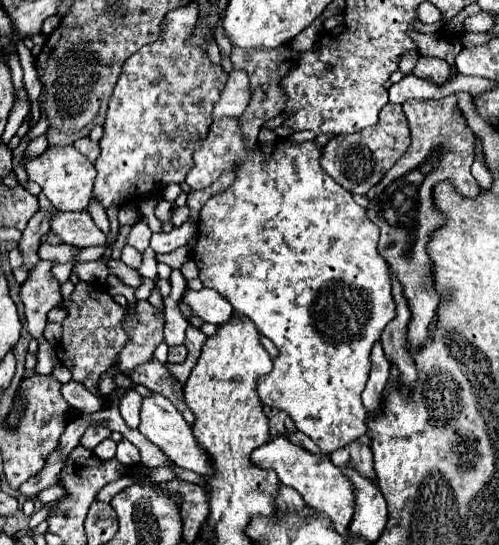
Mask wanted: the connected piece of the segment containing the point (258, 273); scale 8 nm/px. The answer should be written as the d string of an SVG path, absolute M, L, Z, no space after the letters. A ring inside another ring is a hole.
M223 117L223 119L213 121L207 139L195 151L195 155L193 155L195 165L187 173L185 183L191 187L191 191L197 191L197 189L203 189L203 185L211 185L225 171L235 173L235 183L231 185L231 189L223 191L221 195L211 197L205 203L205 207L201 209L201 213L199 213L199 219L201 219L199 221L199 241L193 247L193 261L199 267L199 279L201 279L203 287L219 291L219 295L223 295L233 305L233 309L237 313L243 313L249 319L253 319L257 329L267 339L271 339L275 343L275 347L279 349L279 357L273 359L273 371L257 381L257 391L259 391L259 397L261 397L263 405L271 405L271 407L277 407L277 409L289 413L289 417L295 421L295 425L297 425L297 429L301 433L311 437L323 453L333 453L335 449L345 447L347 443L351 443L357 437L367 433L367 427L365 427L367 409L361 403L361 393L365 389L369 367L371 367L369 355L371 355L373 343L381 337L383 327L395 317L395 303L393 303L393 297L391 297L389 267L387 267L385 259L377 251L379 227L375 227L375 223L371 223L367 219L365 209L359 207L353 201L353 195L349 191L345 191L341 185L337 185L323 171L319 159L321 159L321 147L317 147L315 141L291 143L289 139L279 139L279 141L255 143L253 147L247 147L247 141L245 141L245 137L241 133L239 119L237 117Z

